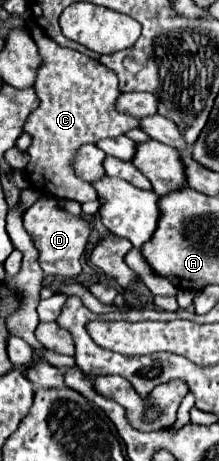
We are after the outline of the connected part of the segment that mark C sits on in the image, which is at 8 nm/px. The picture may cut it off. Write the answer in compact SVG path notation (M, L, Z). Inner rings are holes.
M27 18L27 26L31 28L31 36L41 52L41 64L35 80L35 92L41 104L27 116L23 126L23 132L31 136L25 176L31 188L43 196L53 196L57 200L75 200L79 204L97 200L93 186L77 178L71 168L75 150L83 144L95 144L101 138L121 136L127 130L137 128L139 120L115 112L119 80L111 68L77 50L61 48L59 44L49 40L37 24L33 24L33 18Z

